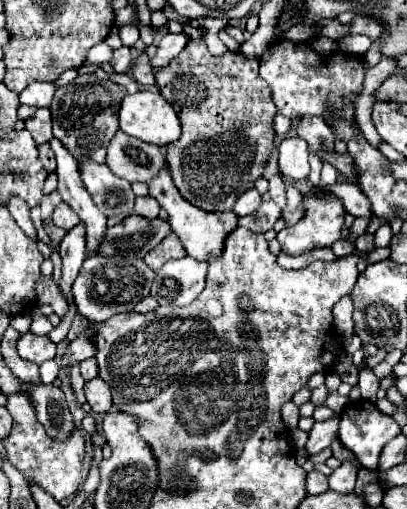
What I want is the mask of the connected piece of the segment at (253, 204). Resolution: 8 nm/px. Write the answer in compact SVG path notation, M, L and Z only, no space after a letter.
M251 188L251 190L247 190L245 194L241 194L241 196L237 198L233 212L235 212L237 216L247 216L247 214L255 212L259 206L261 206L261 194L259 194L255 188Z

